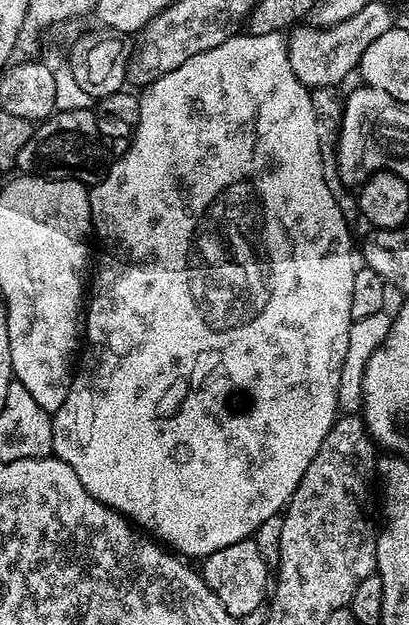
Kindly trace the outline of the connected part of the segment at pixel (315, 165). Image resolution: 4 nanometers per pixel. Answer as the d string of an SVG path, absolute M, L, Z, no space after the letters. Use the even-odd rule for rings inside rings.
M244 32L242 35L236 35L230 37L225 43L219 45L219 51L205 51L199 55L199 59L225 59L225 79L221 77L215 77L217 81L213 83L213 93L217 91L217 95L211 95L211 97L205 97L201 89L207 89L209 83L207 79L201 79L201 77L207 77L199 71L201 65L189 63L189 59L185 59L185 67L181 67L181 73L177 77L173 77L173 89L175 89L175 95L179 95L183 101L187 99L193 99L193 101L199 101L201 105L205 105L207 109L209 107L217 107L219 105L219 97L223 91L227 91L227 87L233 83L235 75L239 79L239 89L241 89L241 95L247 99L257 99L257 105L261 107L269 107L269 113L283 123L287 121L287 141L283 143L281 141L281 153L279 157L283 159L283 167L277 167L279 169L279 175L253 175L253 173L241 173L241 167L215 167L215 169L205 169L205 161L197 161L193 159L193 153L195 153L195 145L197 141L173 141L173 129L171 127L155 127L155 105L163 107L171 107L171 76L166 73L161 75L152 85L146 86L142 90L139 97L139 121L135 124L135 132L130 138L129 144L131 146L127 149L127 154L124 155L120 161L115 161L111 165L111 170L103 177L103 182L100 185L91 185L89 192L91 194L91 228L93 230L93 237L99 240L99 262L94 262L93 276L89 281L89 300L85 305L85 348L83 353L83 366L78 366L77 372L72 376L71 386L69 387L69 395L65 395L65 403L61 403L61 407L52 416L51 426L53 427L53 447L51 448L52 454L59 457L65 463L69 463L69 467L73 467L73 471L77 471L77 479L81 479L81 487L85 487L85 491L89 491L89 495L93 495L93 499L97 499L103 505L107 505L116 513L129 515L130 520L134 522L140 530L146 531L148 534L154 535L160 542L166 543L176 554L182 555L184 558L202 559L208 557L213 551L221 551L221 547L229 547L229 543L241 543L248 540L258 529L261 527L261 523L265 523L265 519L270 517L279 517L283 510L286 509L289 502L291 502L291 496L293 491L297 491L297 483L301 483L301 479L305 475L305 471L309 471L309 463L313 463L313 455L317 455L317 451L321 451L321 443L325 443L325 435L329 435L329 431L333 427L337 414L340 412L338 405L338 387L341 383L342 365L345 363L345 353L349 346L349 331L353 318L351 316L351 307L353 305L353 275L358 269L361 268L360 262L357 260L357 245L351 242L351 229L347 226L347 221L343 218L343 209L335 202L335 196L337 196L336 190L331 189L327 185L327 180L323 178L323 154L321 152L321 146L319 143L319 126L321 124L319 116L315 114L315 108L313 107L313 99L311 98L311 89L308 86L303 85L297 75L294 74L294 69L290 65L290 55L288 53L288 38L284 36L282 32L269 33L267 35L253 35L249 32ZM161 135L165 137L163 141L167 141L169 149L167 153L161 153Z

